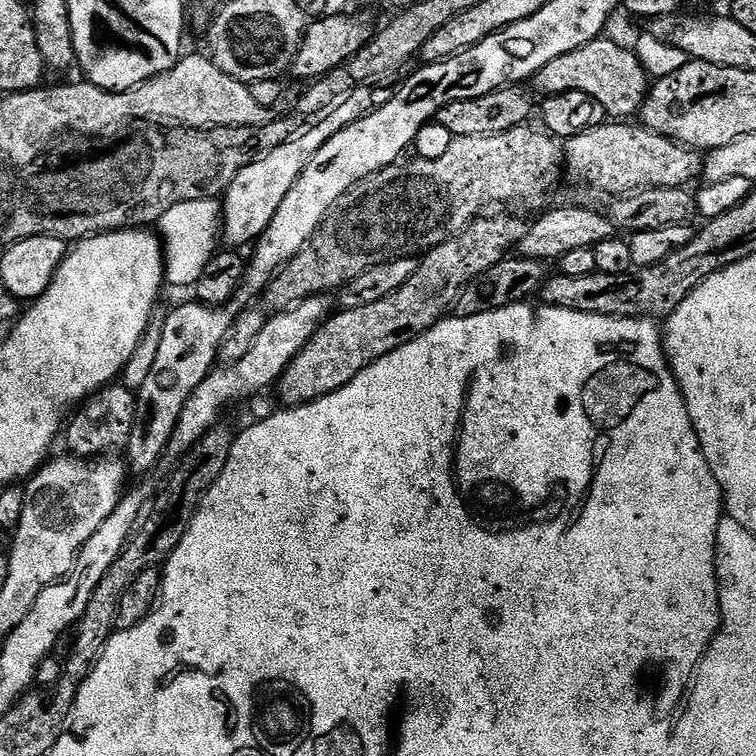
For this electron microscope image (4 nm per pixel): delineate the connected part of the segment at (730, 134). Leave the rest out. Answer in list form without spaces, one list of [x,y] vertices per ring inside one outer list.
[[[689,59],[682,70],[659,77],[640,106],[639,119],[645,128],[683,144],[685,149],[721,148],[734,138],[742,138],[744,124],[744,80],[746,73],[737,68],[714,66]]]

